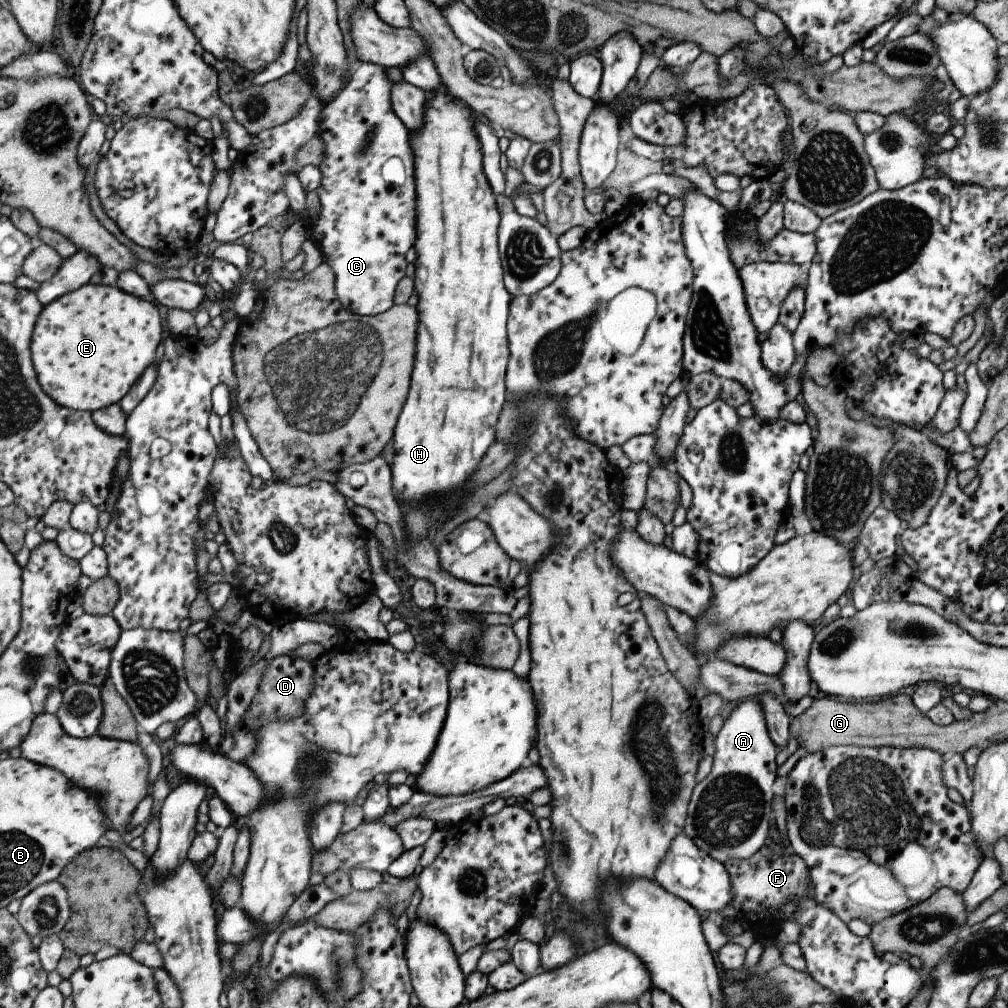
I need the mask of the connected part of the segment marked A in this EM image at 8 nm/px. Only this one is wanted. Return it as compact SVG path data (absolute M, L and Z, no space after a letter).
M748 698L740 702L715 737L715 754L712 757L710 775L695 785L687 807L684 834L688 839L692 839L692 843L701 852L720 863L726 863L731 859L750 859L765 846L771 830L773 800L776 798L772 785L777 779L778 753L778 747L770 739L759 700Z

